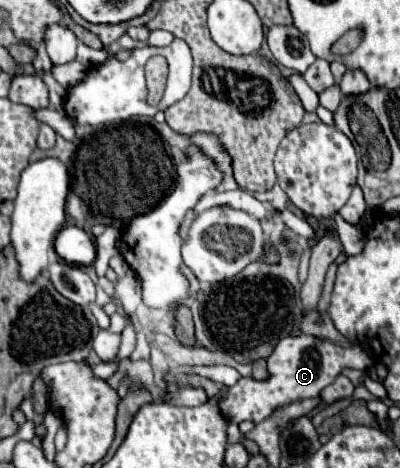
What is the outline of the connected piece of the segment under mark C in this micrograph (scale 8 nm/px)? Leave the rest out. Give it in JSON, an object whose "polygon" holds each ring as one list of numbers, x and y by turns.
{"polygon":[[285,336,273,350,273,354,267,358,267,372,269,376,265,380,253,380,253,378,239,378,235,388,229,388,227,398,219,404,221,412,231,422,263,422,267,420,275,410,287,408,289,404,305,398,317,398,319,392,329,386,343,368,369,368,373,364,373,356,365,346,353,344,349,348,335,346,333,342,325,338,313,338,313,336]]}

